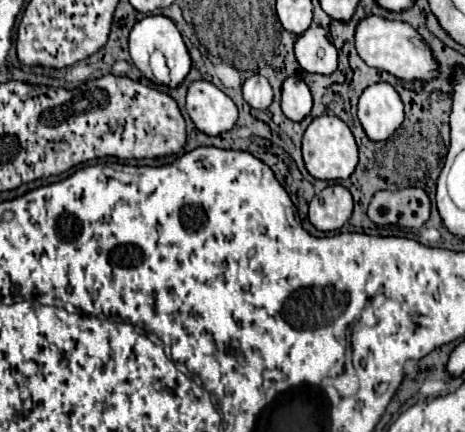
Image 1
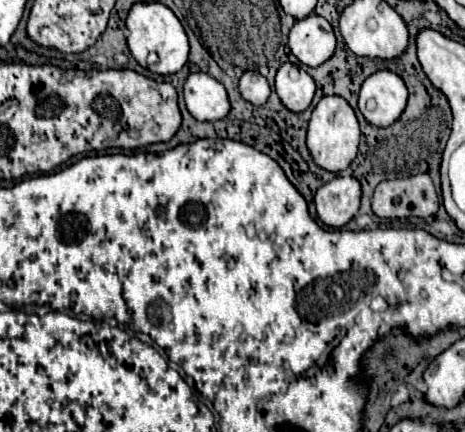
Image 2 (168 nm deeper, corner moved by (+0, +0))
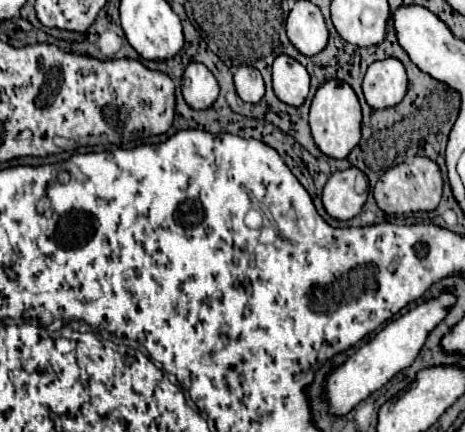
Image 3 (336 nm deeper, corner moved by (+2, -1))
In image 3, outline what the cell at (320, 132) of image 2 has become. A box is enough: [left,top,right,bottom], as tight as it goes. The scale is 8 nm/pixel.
[310,79,362,159]

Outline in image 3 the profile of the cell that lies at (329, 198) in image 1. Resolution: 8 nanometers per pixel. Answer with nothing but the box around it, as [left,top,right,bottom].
[322,167,368,221]

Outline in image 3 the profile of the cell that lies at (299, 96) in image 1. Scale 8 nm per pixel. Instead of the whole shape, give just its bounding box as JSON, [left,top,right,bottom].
[272,55,310,107]

